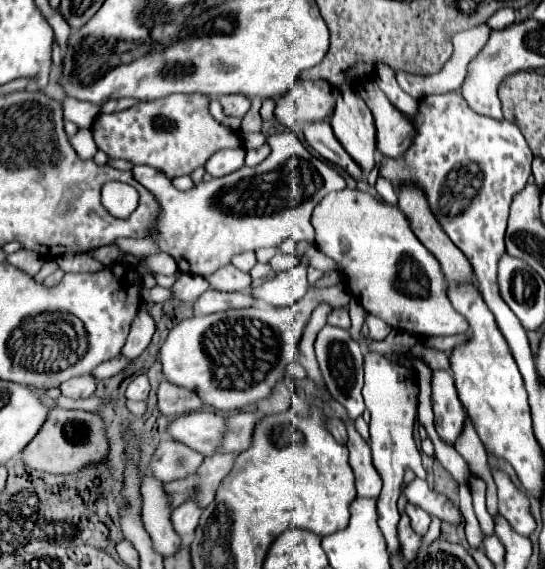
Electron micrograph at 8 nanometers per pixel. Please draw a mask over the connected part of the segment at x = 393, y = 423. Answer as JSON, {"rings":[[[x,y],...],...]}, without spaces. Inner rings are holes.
{"rings":[[[367,353],[365,355],[365,387],[363,387],[363,399],[371,413],[371,453],[373,453],[373,467],[383,479],[381,495],[377,497],[377,515],[379,515],[379,527],[387,539],[389,553],[399,551],[399,539],[397,539],[397,523],[399,523],[399,511],[397,511],[397,499],[401,495],[403,485],[403,471],[405,467],[411,467],[415,475],[426,480],[426,471],[422,465],[421,455],[413,441],[413,425],[417,419],[417,385],[415,375],[403,367],[401,363],[391,363],[385,355]]]}

